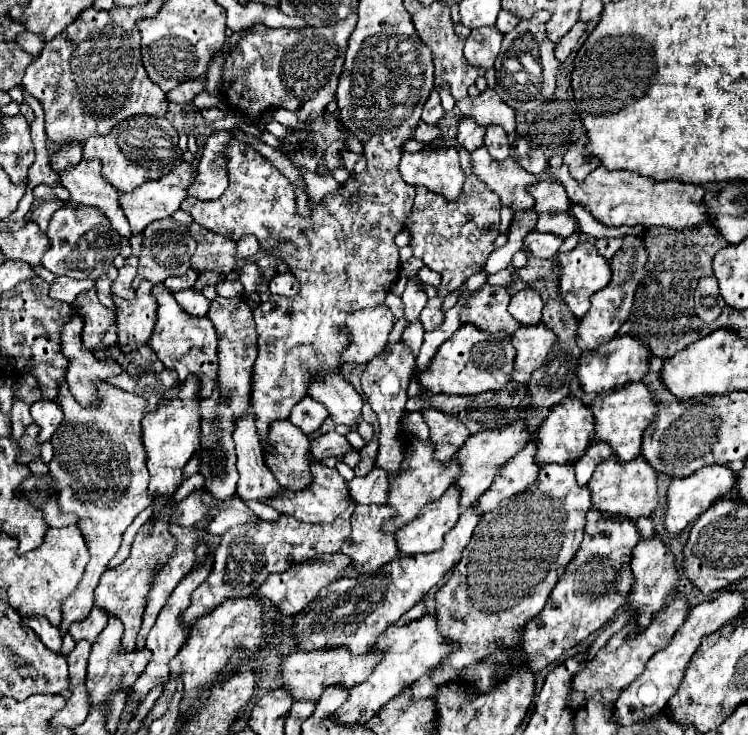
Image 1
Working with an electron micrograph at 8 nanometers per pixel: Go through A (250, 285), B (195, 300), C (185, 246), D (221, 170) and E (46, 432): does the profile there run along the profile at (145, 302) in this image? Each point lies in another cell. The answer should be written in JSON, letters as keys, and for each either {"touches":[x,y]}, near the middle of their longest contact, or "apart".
{"A":"apart","B":"apart","C":{"touches":[144,281]},"D":"apart","E":"apart"}

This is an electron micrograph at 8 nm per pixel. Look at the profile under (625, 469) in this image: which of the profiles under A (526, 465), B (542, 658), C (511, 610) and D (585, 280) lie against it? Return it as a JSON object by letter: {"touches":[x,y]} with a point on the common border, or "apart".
{"A":"apart","B":{"touches":[611,515]},"C":{"touches":[590,496]},"D":"apart"}

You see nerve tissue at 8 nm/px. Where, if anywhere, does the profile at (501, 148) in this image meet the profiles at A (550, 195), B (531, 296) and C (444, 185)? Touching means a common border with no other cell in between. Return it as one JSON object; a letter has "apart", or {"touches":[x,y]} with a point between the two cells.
{"A":"apart","B":"apart","C":"apart"}

